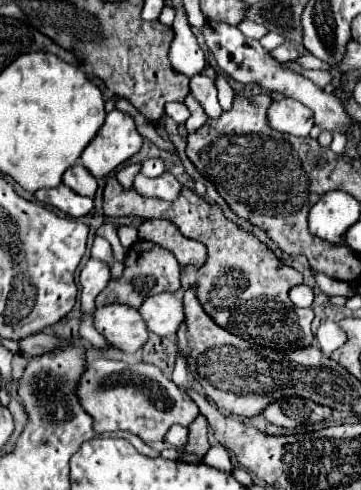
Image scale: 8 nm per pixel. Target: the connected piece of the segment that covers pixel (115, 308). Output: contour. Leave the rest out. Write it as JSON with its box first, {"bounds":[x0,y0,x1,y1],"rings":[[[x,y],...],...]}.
{"bounds":[95,302,149,354],"rings":[[[117,302],[97,308],[95,328],[105,336],[109,344],[123,350],[125,354],[135,354],[137,350],[141,350],[149,336],[137,308]]]}

